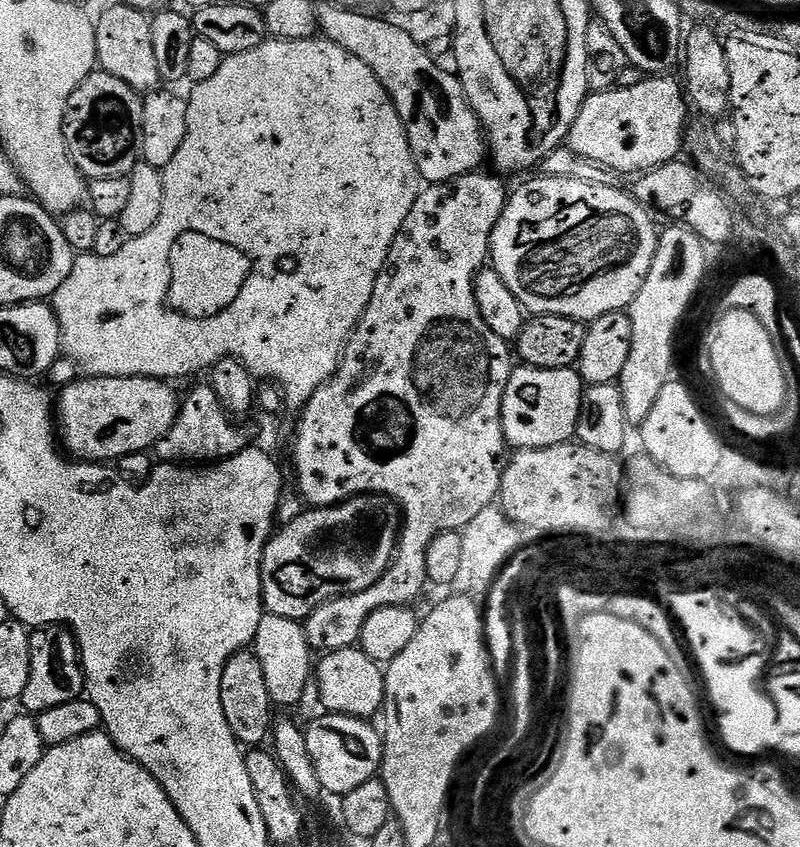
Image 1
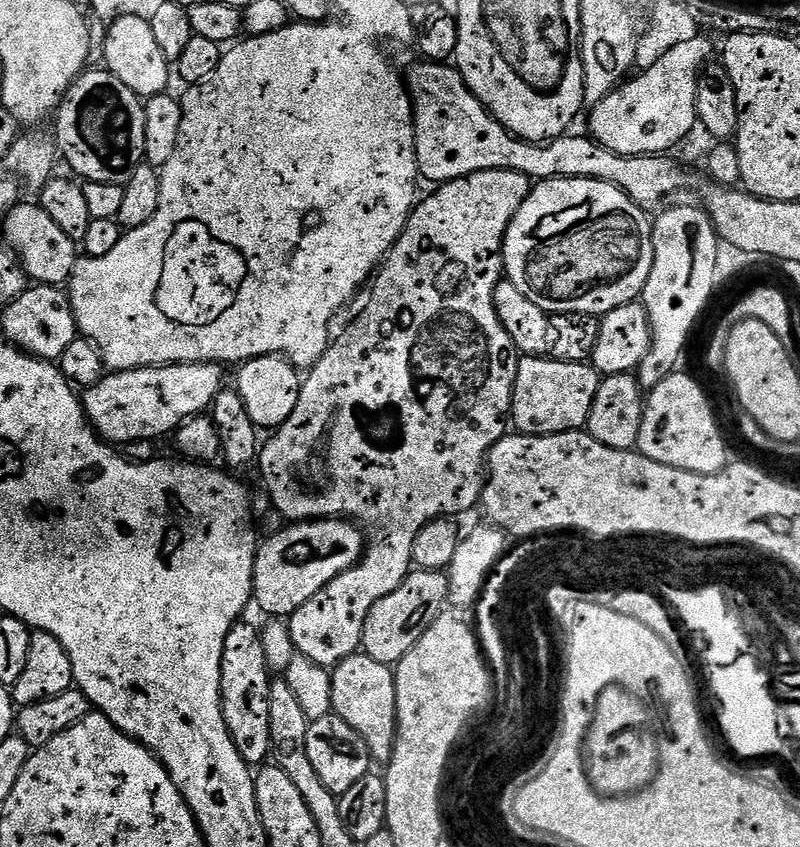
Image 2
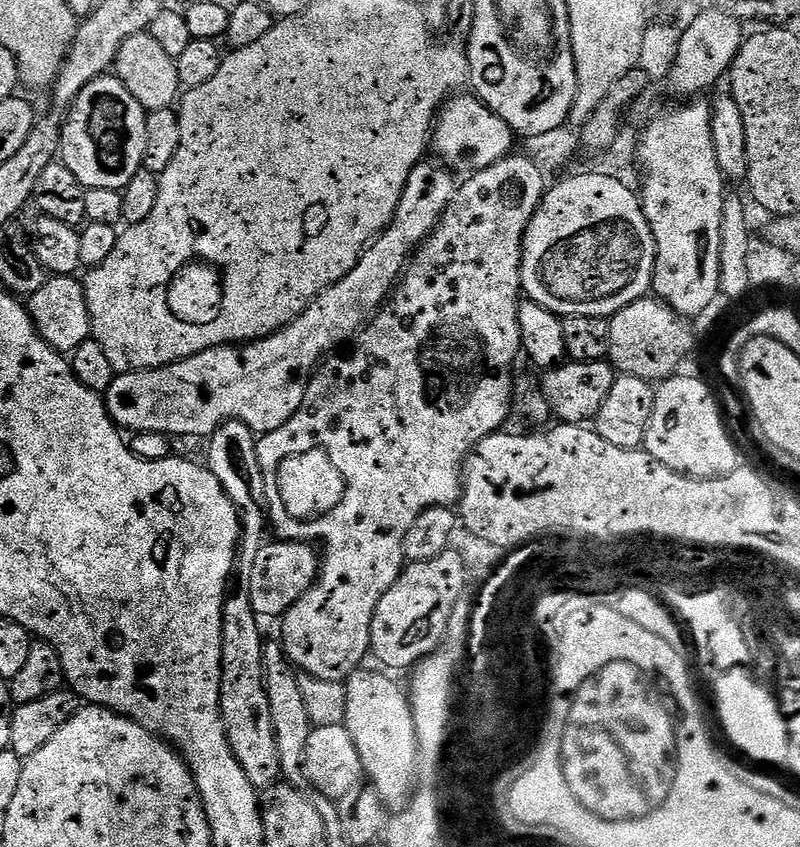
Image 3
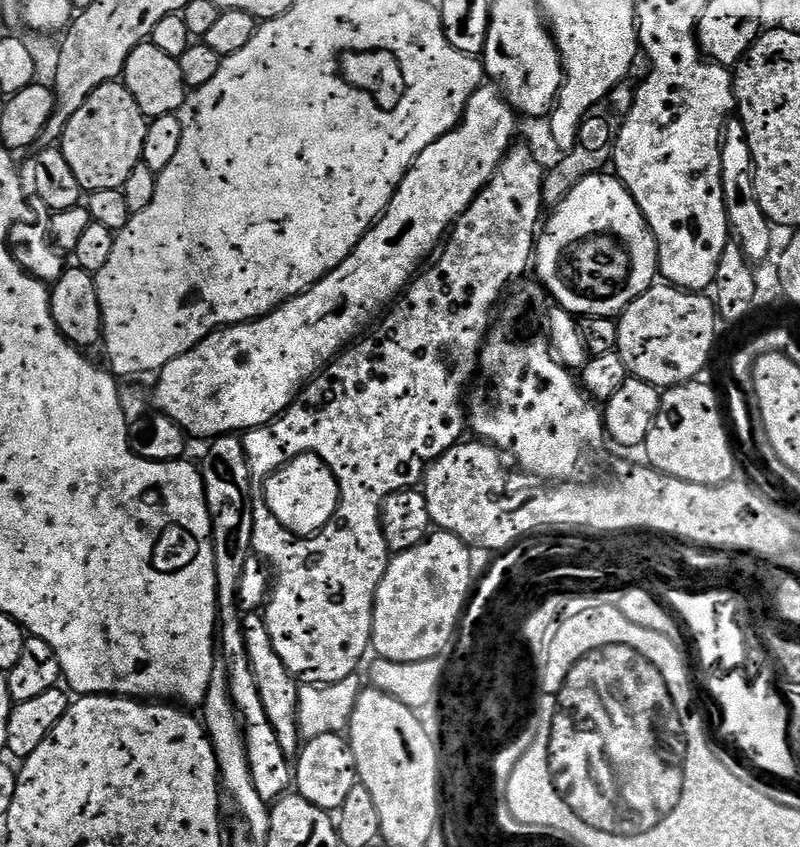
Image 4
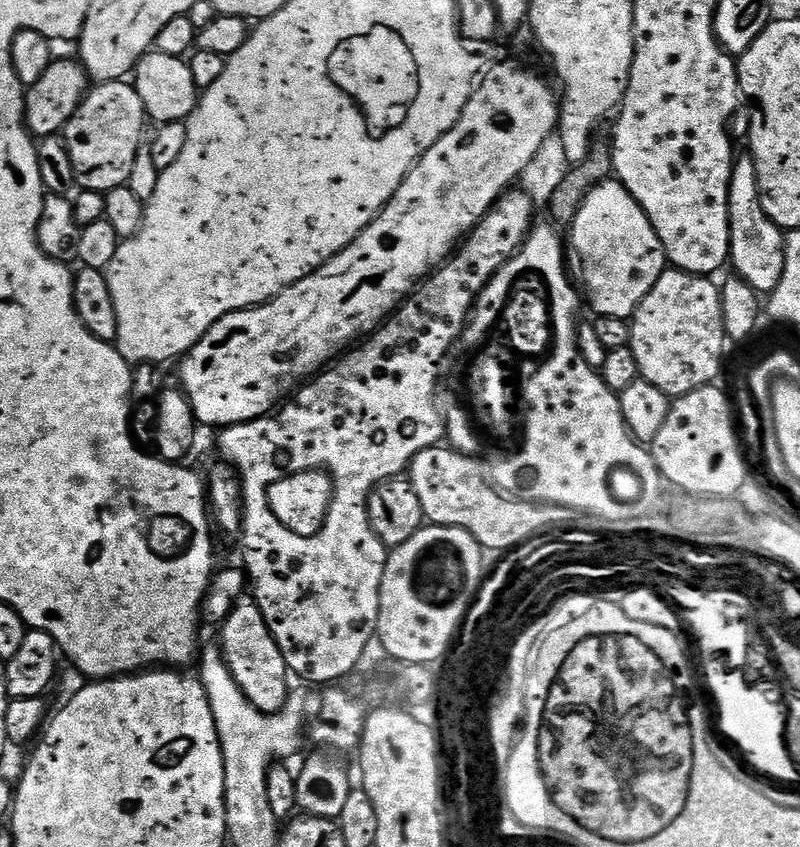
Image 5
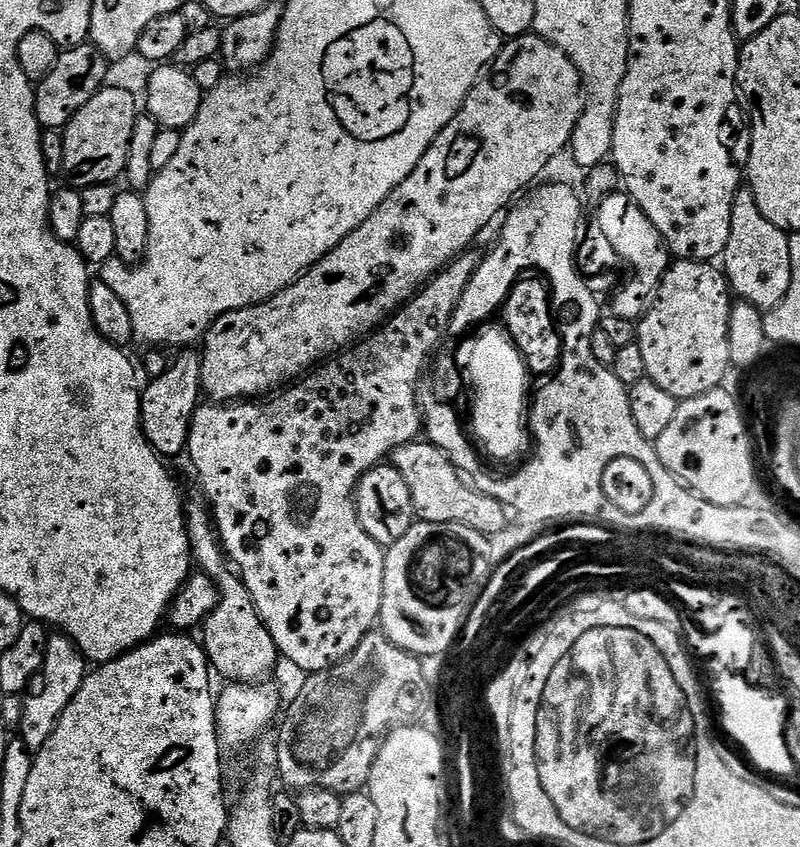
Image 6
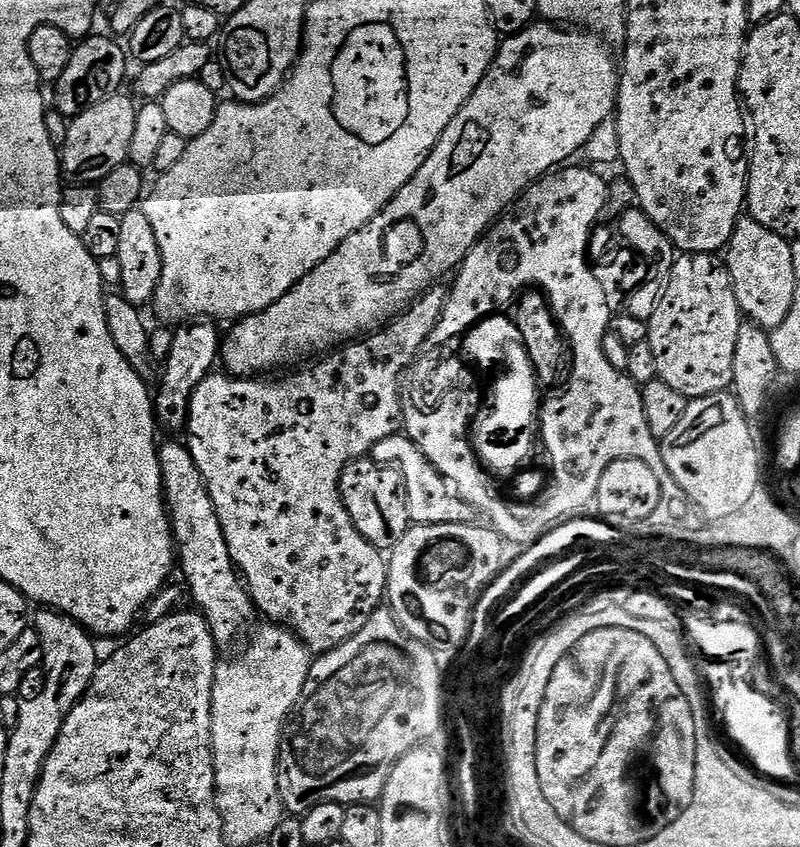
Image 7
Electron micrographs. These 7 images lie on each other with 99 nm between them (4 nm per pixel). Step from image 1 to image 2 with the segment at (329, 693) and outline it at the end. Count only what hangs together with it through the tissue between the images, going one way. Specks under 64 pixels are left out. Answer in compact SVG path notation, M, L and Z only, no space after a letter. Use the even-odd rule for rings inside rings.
M357 654L343 660L331 669L330 673L332 678L331 711L338 718L342 718L346 726L354 726L354 730L358 730L358 734L362 736L370 750L373 761L386 762L392 756L396 741L396 677L393 669L382 662L374 662L374 658Z

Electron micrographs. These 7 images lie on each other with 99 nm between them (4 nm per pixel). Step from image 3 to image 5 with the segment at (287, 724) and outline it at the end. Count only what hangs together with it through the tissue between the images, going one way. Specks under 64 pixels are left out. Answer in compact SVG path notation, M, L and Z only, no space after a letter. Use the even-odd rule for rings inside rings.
M238 602L232 607L232 613L219 625L218 639L220 649L224 652L224 661L234 674L234 682L246 694L246 698L254 707L272 716L284 709L284 703L290 695L290 673L286 666L286 658L282 658L282 650L278 650L278 642L274 642L270 626L266 626L266 618L262 610L254 602Z

